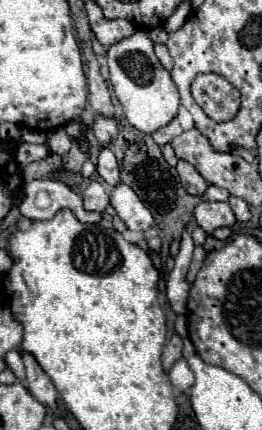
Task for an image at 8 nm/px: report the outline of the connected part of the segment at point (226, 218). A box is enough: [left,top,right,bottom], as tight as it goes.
[194,201,236,235]

